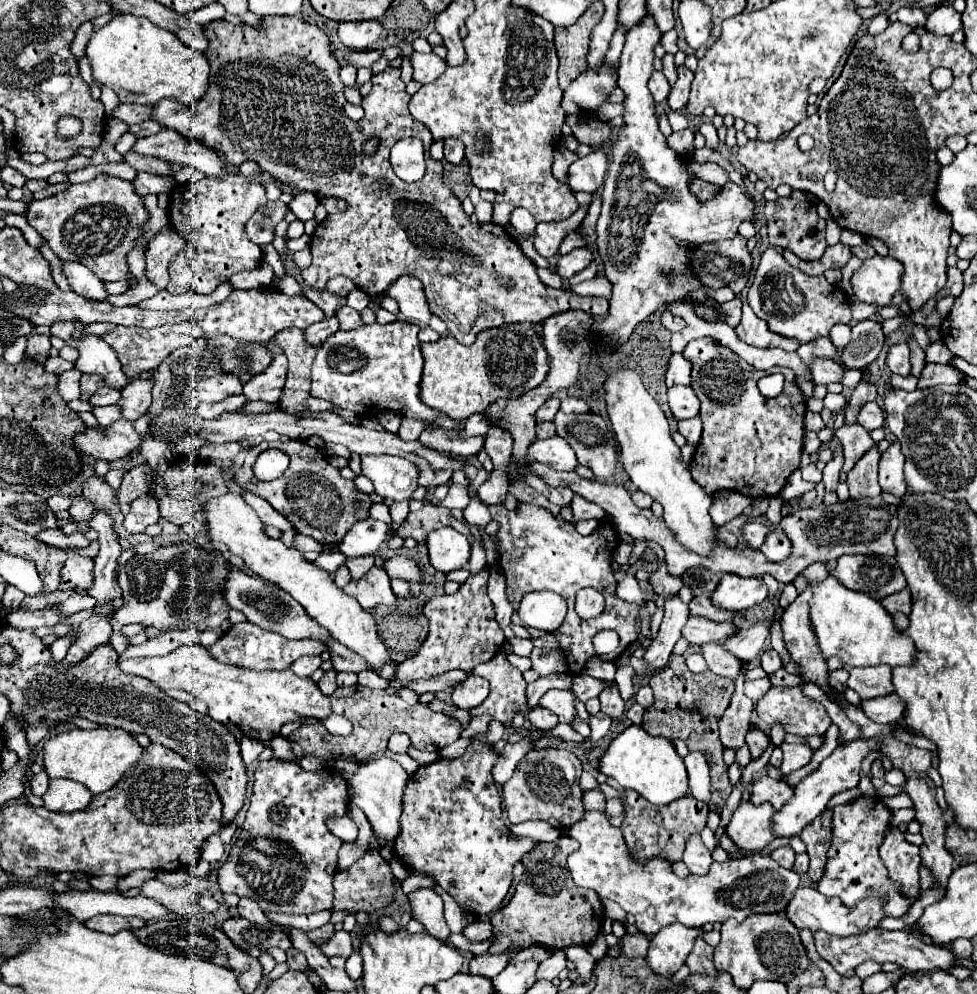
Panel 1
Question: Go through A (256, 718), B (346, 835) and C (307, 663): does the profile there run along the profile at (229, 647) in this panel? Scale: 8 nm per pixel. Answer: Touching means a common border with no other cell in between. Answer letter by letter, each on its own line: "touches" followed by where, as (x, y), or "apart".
A: touches (243, 667)
B: apart
C: touches (301, 657)

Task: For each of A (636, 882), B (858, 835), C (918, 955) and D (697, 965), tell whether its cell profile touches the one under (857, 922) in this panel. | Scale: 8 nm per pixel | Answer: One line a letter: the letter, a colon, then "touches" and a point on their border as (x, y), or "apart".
A: touches (790, 900)
B: touches (852, 905)
C: touches (843, 936)
D: apart

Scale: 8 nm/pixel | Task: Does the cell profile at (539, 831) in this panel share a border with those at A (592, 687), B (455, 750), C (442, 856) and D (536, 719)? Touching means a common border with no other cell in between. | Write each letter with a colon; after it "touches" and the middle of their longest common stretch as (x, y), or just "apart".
A: apart
B: apart
C: touches (522, 836)
D: apart

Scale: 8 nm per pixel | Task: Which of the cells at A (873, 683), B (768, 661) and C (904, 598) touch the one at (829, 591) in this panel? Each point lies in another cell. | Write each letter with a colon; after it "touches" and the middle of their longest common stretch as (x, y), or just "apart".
A: touches (873, 665)
B: apart
C: touches (884, 608)

